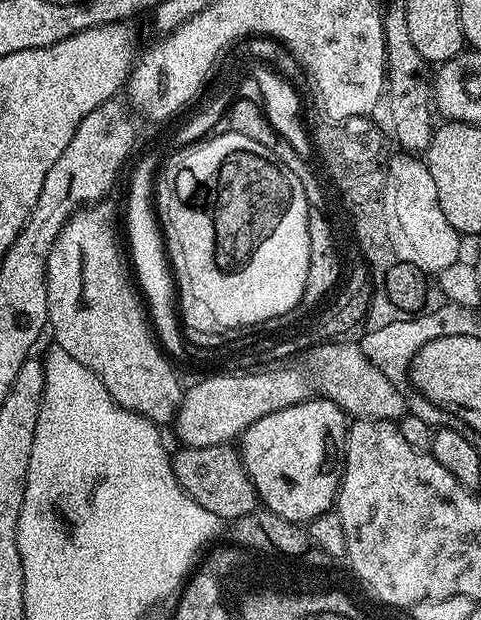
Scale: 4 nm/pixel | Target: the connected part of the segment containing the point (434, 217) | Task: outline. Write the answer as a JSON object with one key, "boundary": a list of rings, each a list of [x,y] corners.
{"boundary":[[[398,153],[398,158],[390,157],[387,162],[386,176],[389,184],[385,194],[385,212],[389,224],[389,245],[398,261],[411,264],[425,271],[426,275],[436,276],[443,268],[451,268],[462,257],[462,235],[458,234],[451,224],[447,224],[447,216],[443,216],[443,208],[439,208],[439,196],[435,193],[435,180],[431,180],[431,172],[420,157],[408,153]]]}

